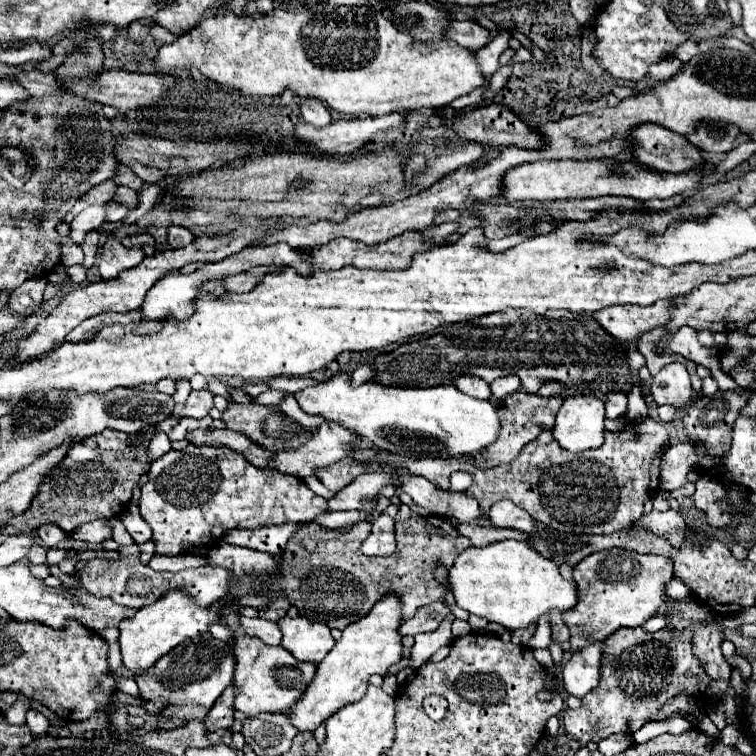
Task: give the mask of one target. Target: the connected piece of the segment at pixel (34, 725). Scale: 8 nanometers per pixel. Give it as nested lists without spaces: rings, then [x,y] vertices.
[[[30,709],[30,711],[26,713],[26,725],[32,729],[34,735],[44,735],[44,733],[48,731],[48,727],[50,727],[50,721],[48,721],[42,713]]]

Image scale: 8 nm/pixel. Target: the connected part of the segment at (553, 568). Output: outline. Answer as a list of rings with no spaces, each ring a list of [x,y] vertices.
[[[514,539],[466,549],[450,569],[450,583],[458,607],[510,631],[528,629],[542,615],[548,615],[550,611],[564,613],[578,603],[576,585],[560,575],[558,565],[526,543]]]

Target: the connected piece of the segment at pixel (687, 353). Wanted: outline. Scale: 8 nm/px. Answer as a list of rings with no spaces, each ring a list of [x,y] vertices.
[[[690,327],[678,329],[672,335],[668,347],[662,351],[662,355],[666,355],[666,353],[678,353],[678,355],[682,355],[682,357],[686,357],[686,359],[690,359],[690,361],[694,361],[698,365],[708,367],[721,391],[734,391],[743,395],[744,390],[738,387],[730,376],[721,371],[718,349],[704,349],[698,343],[696,329],[690,329]]]

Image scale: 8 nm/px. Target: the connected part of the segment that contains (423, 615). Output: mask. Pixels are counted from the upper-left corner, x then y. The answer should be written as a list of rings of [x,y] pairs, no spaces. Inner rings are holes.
[[[444,601],[422,607],[416,611],[416,615],[412,619],[402,623],[400,633],[402,635],[418,635],[418,633],[426,633],[426,631],[436,631],[438,625],[446,619],[446,615],[450,615],[450,605]]]

